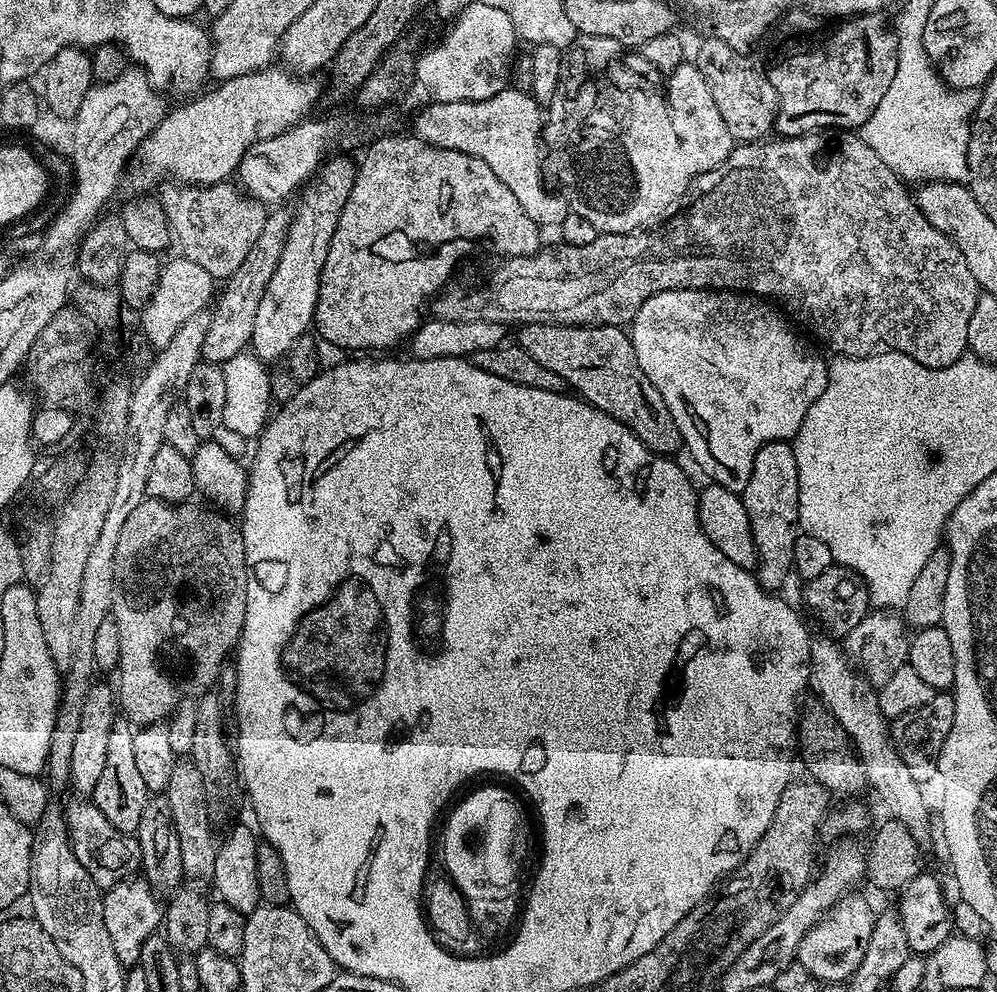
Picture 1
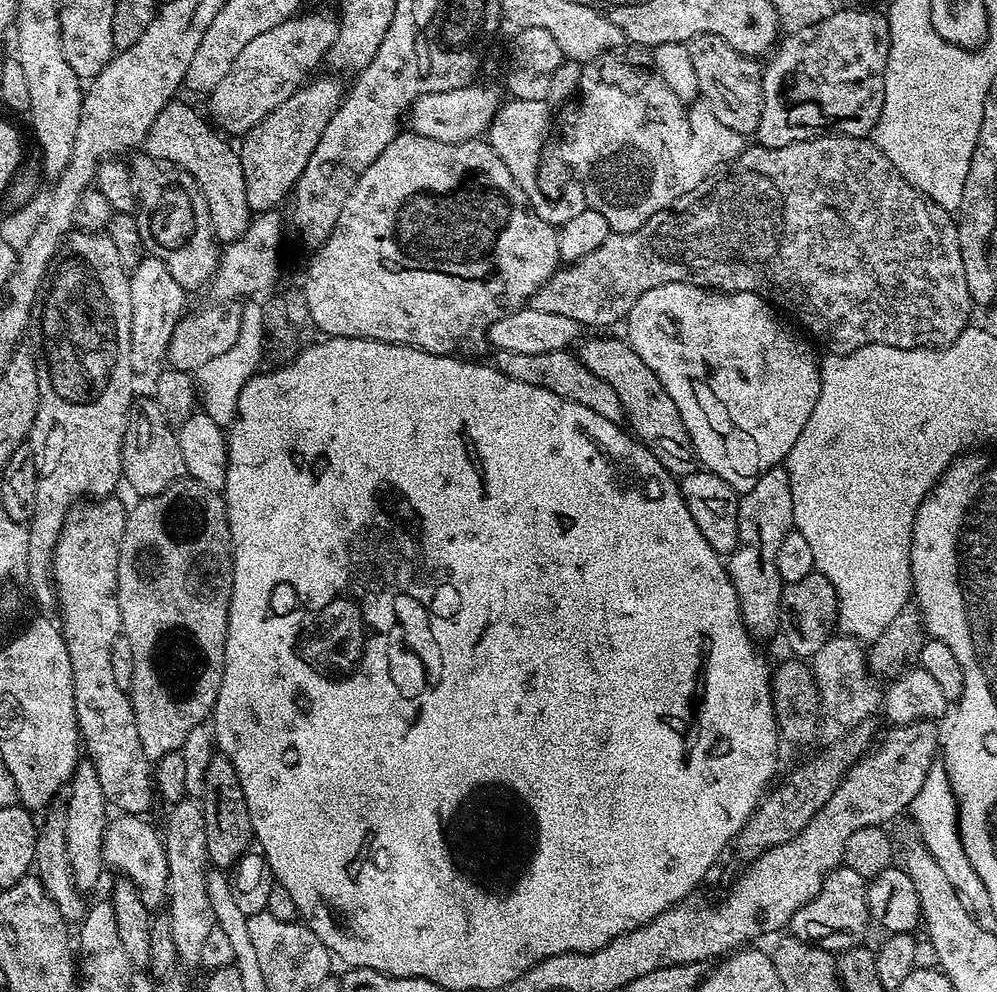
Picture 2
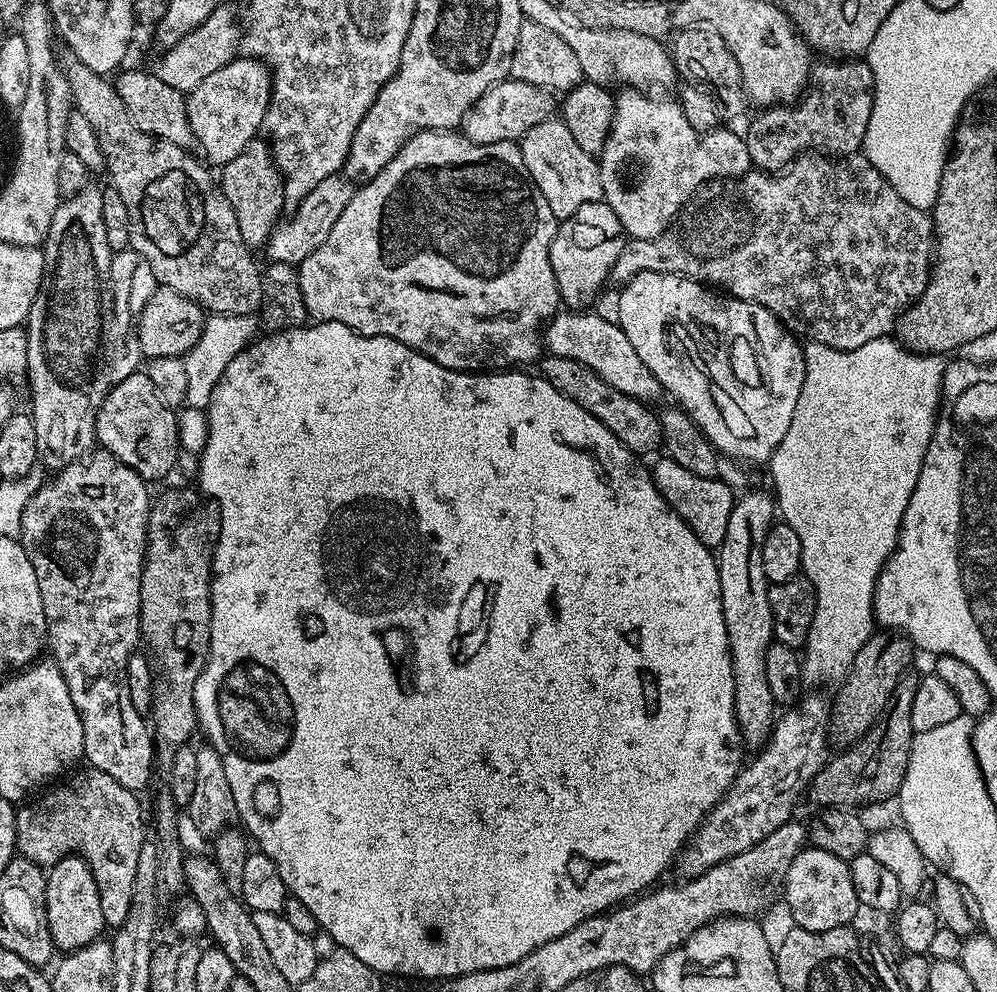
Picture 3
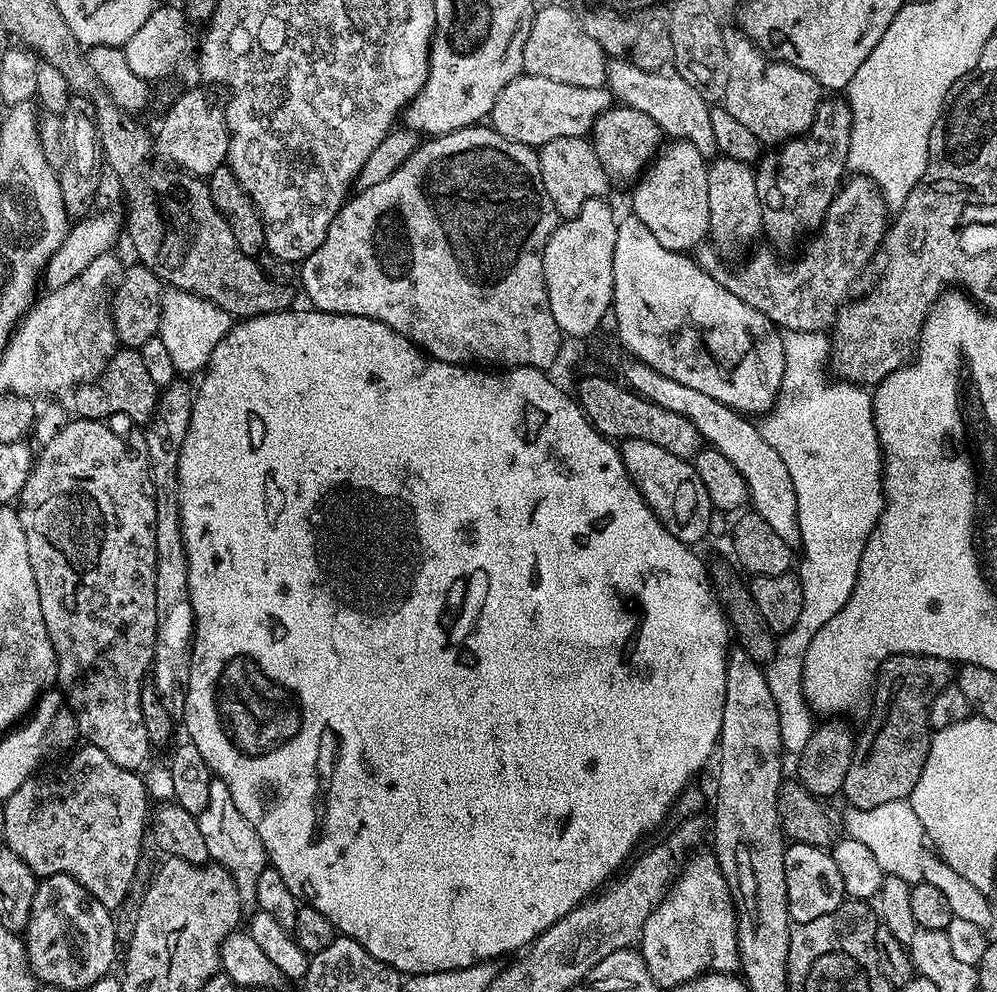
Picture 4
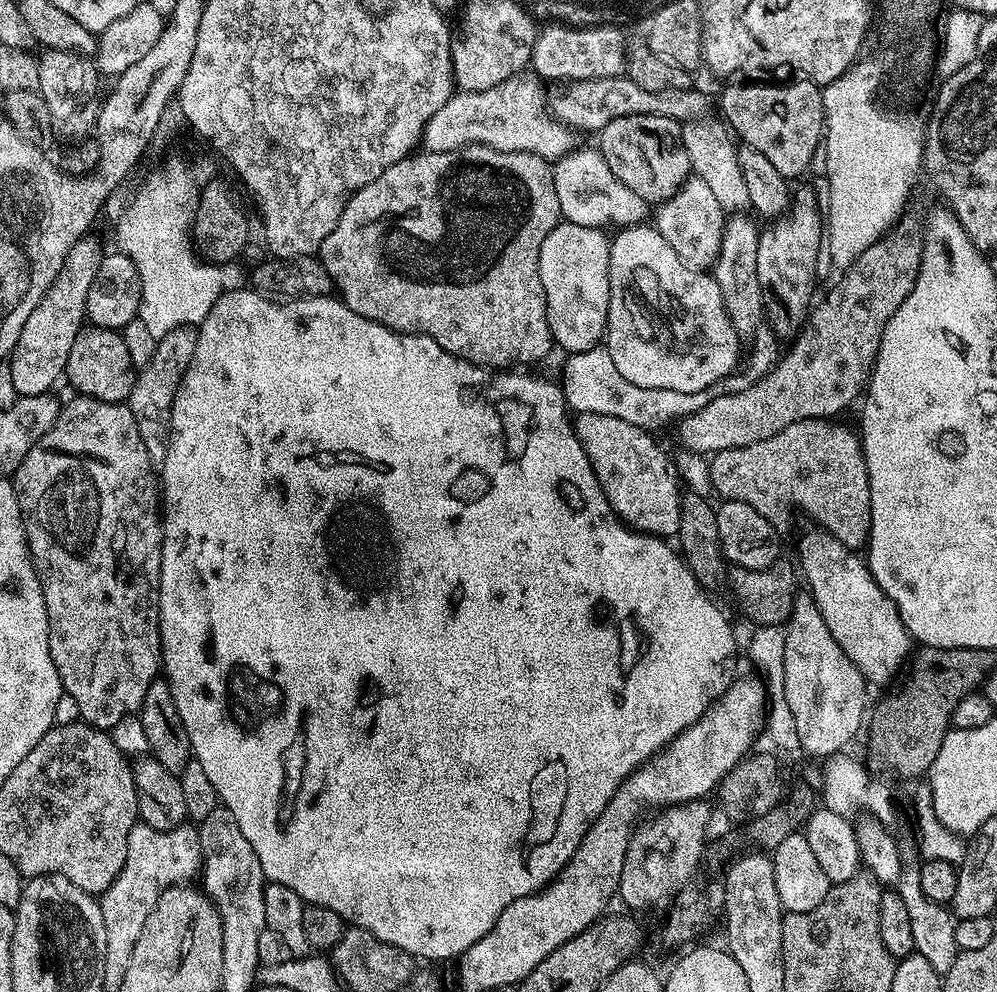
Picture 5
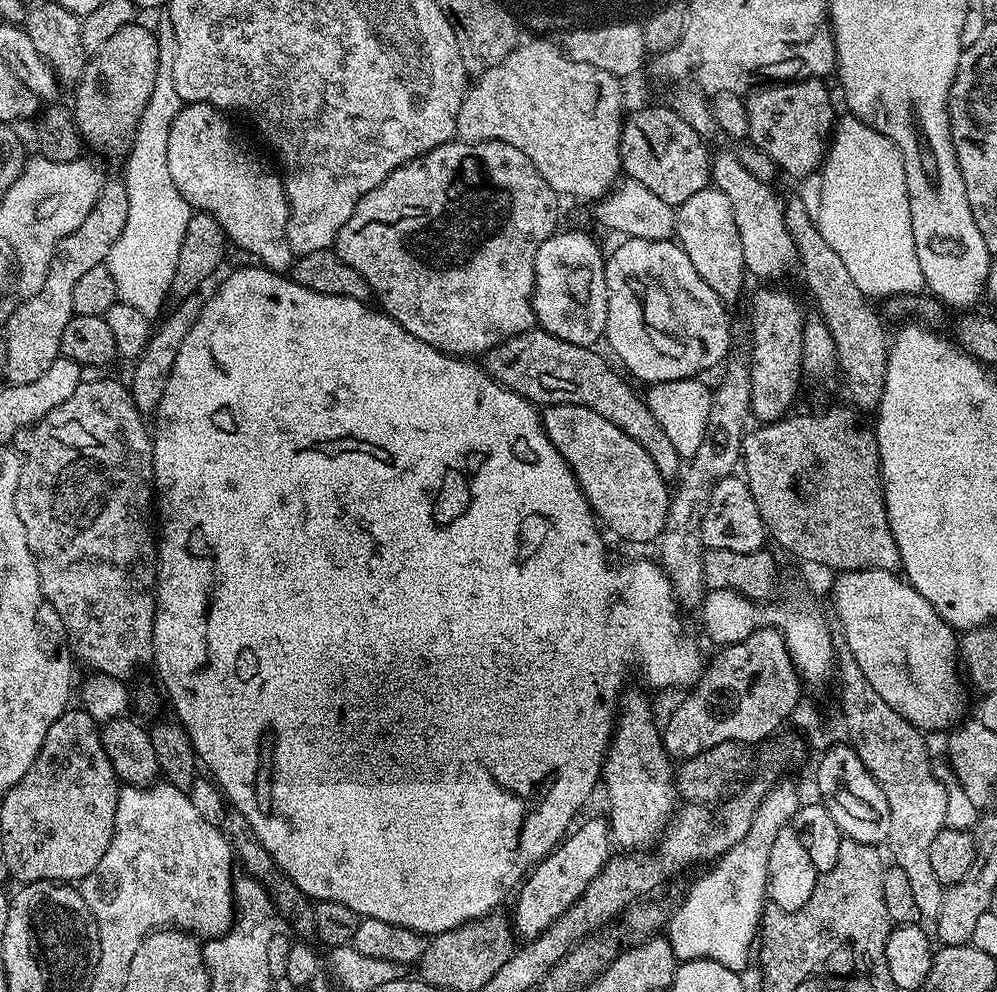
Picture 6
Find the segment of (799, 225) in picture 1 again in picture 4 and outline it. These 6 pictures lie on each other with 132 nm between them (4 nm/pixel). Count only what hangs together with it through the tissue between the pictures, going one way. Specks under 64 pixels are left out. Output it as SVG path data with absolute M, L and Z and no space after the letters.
M856 174L851 178L841 183L818 231L803 245L804 253L788 265L780 264L771 247L758 249L733 272L720 264L721 253L712 246L701 247L695 253L696 263L726 286L734 298L742 298L746 306L754 306L754 310L766 314L784 332L820 334L831 329L840 309L853 295L856 279L863 274L872 255L881 251L890 223L890 206L884 201L880 187L869 176Z

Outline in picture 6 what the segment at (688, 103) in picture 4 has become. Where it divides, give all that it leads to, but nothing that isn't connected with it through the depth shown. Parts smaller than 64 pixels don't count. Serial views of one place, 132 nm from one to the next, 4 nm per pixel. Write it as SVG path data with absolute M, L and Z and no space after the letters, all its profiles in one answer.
M720 152L712 156L711 183L726 198L734 210L734 220L738 222L738 236L742 238L744 267L756 276L780 276L791 264L797 263L796 243L786 226L784 207L765 181L754 178L746 166L742 166L739 155Z

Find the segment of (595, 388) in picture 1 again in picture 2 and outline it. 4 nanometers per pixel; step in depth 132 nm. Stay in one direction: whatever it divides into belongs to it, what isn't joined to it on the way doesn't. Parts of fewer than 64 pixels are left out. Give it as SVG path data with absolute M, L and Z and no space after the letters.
M608 334L593 335L596 336L593 340L585 339L579 345L581 348L578 348L578 355L581 362L594 374L598 374L598 378L614 386L614 394L618 394L618 402L622 402L627 427L641 444L648 447L650 454L654 454L654 458L662 462L662 466L669 474L679 478L697 471L696 451L682 422L682 414L678 414L678 406L674 406L674 398L666 394L654 370L650 370L650 366L646 366L646 362L638 358L638 354L627 339L615 340L612 336L604 335Z

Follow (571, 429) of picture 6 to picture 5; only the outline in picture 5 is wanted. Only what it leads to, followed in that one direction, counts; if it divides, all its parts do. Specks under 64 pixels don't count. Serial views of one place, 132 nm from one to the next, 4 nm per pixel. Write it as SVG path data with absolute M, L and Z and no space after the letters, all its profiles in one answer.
M588 412L575 417L574 427L616 515L641 534L675 537L682 522L682 488L673 461L668 461L653 433L610 414Z

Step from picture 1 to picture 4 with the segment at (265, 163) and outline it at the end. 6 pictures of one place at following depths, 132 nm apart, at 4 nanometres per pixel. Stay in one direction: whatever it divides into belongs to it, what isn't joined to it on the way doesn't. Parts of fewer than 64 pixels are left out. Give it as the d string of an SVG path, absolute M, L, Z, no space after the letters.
M521 74L498 94L490 113L490 126L502 138L539 150L546 142L554 142L554 138L587 137L596 119L613 104L614 97L604 86L567 85L551 78Z

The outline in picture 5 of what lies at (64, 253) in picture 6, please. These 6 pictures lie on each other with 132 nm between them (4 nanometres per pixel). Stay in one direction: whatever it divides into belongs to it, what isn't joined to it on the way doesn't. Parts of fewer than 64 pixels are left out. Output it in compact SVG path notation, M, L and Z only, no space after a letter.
M92 239L79 240L72 247L58 278L22 328L10 357L17 397L51 393L52 387L65 375L70 346L74 346L74 338L78 338L81 328L86 324L86 298L90 294L90 286L105 257L105 253L100 252L99 242Z

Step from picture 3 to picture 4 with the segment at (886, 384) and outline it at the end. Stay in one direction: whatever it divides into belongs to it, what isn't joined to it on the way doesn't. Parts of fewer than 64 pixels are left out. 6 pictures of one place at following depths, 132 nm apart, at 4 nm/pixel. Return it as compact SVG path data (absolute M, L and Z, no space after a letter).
M784 332L782 350L784 377L780 383L780 395L774 409L763 417L764 424L759 425L759 430L762 438L766 438L766 442L770 442L774 450L778 450L778 455L782 457L782 463L790 474L790 482L794 482L794 494L798 498L798 548L799 551L804 551L804 561L798 569L802 586L802 614L798 614L798 622L794 622L792 629L777 639L776 653L764 668L764 677L770 686L770 694L774 694L774 706L778 706L778 730L782 730L784 751L799 754L806 750L806 742L810 742L810 734L817 725L812 707L805 700L802 690L806 650L814 634L818 634L818 630L822 630L822 626L826 626L826 622L830 622L830 618L834 618L834 614L838 614L838 610L846 606L854 590L862 550L884 509L884 461L874 426L872 392L867 387L850 384L847 380L830 375L829 337L824 334Z

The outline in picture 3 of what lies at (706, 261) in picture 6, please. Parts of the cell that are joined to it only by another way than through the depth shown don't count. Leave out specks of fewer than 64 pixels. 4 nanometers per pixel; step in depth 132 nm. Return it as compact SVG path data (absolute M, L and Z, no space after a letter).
M624 90L621 96L617 95L614 100L614 115L612 118L612 128L608 132L608 137L604 143L604 148L600 151L598 163L600 165L600 181L602 182L603 201L610 206L610 210L614 210L614 214L618 214L618 222L622 222L625 233L631 239L645 240L646 238L655 238L658 234L662 234L668 229L668 225L681 215L684 211L685 204L692 199L692 195L696 193L701 184L705 183L703 176L696 176L696 156L700 156L700 148L702 147L702 138L699 133L694 130L694 126L690 126L690 122L686 122L686 114L682 114L679 103L675 99L672 100L651 100L648 96L643 96L640 90Z

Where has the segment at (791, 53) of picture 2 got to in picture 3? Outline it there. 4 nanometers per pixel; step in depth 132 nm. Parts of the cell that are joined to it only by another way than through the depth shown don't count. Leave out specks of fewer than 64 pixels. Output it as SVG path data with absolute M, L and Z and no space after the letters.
M824 58L813 63L808 86L803 96L794 104L773 106L757 111L757 116L748 124L748 132L743 133L746 146L750 150L753 165L759 171L777 173L788 167L805 150L819 150L821 153L838 157L851 156L863 149L866 126L870 126L872 113L872 91L874 74L870 66L860 58Z

